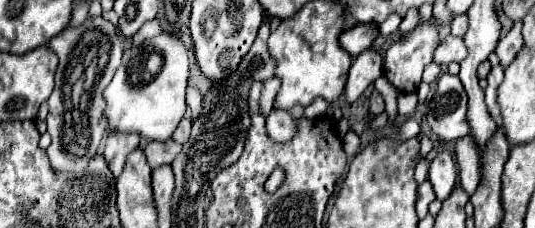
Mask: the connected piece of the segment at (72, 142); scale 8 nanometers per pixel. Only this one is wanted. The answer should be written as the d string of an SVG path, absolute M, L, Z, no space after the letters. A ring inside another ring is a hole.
M99 16L99 18L89 18L79 28L67 28L67 30L59 32L53 40L49 40L49 48L59 56L59 66L55 70L55 90L47 100L49 102L47 132L51 134L51 146L47 148L47 156L51 160L53 170L79 174L85 170L89 160L97 154L97 150L101 146L101 138L105 136L105 118L101 116L105 100L101 98L101 94L103 94L105 86L111 82L113 70L117 70L117 66L121 64L123 44L121 44L121 36L117 34L117 28ZM79 112L83 112L83 116L87 116L87 118L73 118Z

